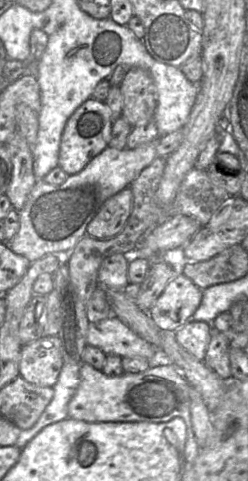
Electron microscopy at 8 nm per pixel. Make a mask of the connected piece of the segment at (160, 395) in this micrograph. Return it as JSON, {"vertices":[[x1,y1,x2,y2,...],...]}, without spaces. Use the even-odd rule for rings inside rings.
{"vertices":[[161,361,144,372,107,376,88,363,81,363,80,384,68,404,68,417,87,423,150,422,163,423,181,418,186,425,184,449,186,463,192,463,200,447,195,439,191,414,191,388,182,373,170,362]]}

